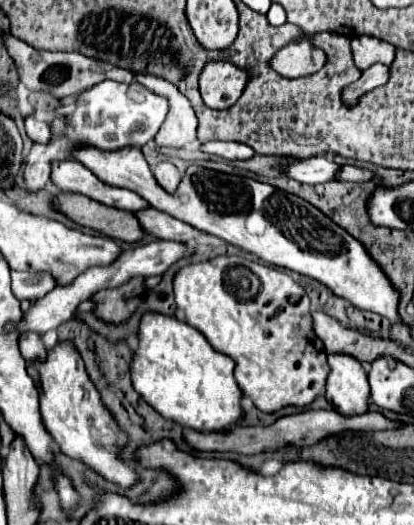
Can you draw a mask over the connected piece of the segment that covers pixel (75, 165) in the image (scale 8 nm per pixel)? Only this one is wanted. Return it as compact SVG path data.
M62 160L62 162L52 162L52 174L50 180L56 190L60 192L74 192L74 194L84 194L100 204L114 206L120 210L136 212L140 208L148 208L140 196L134 192L128 192L124 188L112 188L108 184L102 184L84 164L78 160Z

